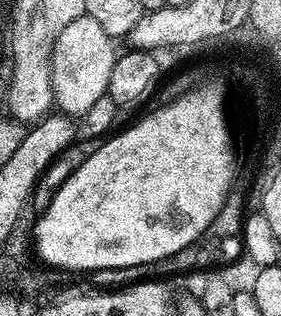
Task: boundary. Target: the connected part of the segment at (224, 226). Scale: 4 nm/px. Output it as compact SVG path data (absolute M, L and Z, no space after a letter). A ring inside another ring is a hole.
M229 198L224 201L224 205L214 218L214 222L210 222L210 226L206 226L206 230L196 241L190 246L186 246L182 250L178 250L178 254L168 256L165 260L156 260L153 264L139 264L133 268L117 268L114 276L116 276L117 285L127 286L140 281L156 278L168 278L164 276L172 276L175 272L208 272L211 268L224 268L232 266L242 253L245 251L244 222L246 217L246 209L240 200Z

